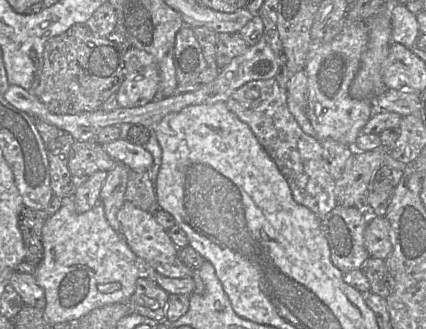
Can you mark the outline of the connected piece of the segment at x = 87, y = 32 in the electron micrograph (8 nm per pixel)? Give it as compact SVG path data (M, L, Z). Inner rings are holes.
M74 24L46 41L41 70L28 91L55 114L98 110L110 95L117 93L124 81L125 52L107 37L96 36L86 24Z

